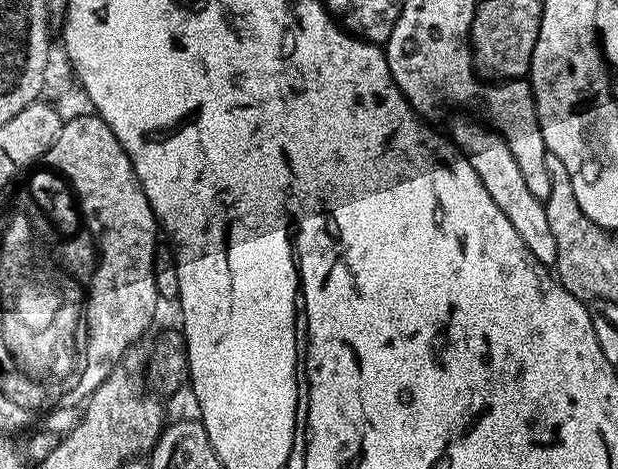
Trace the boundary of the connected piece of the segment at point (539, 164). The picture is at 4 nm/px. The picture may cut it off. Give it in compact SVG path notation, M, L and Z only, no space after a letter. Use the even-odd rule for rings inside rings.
M507 79L502 83L491 83L483 93L483 113L486 124L500 133L505 143L509 143L509 151L513 151L513 159L517 159L517 167L521 167L521 176L529 186L529 191L533 191L539 201L546 203L551 190L551 176L545 168L547 144L541 135L530 80Z

